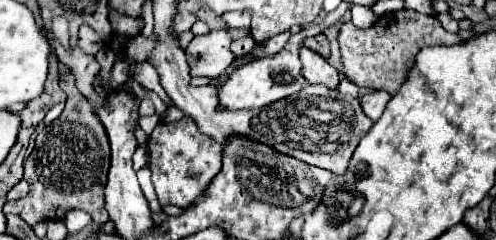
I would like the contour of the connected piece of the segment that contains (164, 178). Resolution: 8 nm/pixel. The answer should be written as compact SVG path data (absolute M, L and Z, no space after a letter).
M189 116L181 118L179 122L157 124L155 132L151 132L149 136L147 148L149 168L153 172L151 180L161 206L191 206L207 190L207 184L211 184L211 180L219 174L221 168L221 146L209 136L201 134Z

